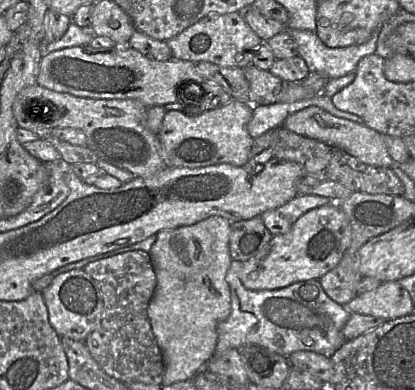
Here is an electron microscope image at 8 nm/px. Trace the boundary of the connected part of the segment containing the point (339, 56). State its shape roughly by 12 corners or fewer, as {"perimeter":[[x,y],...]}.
{"perimeter":[[286,28],[309,71],[330,79],[376,54],[377,28],[360,45],[326,46],[315,32]]}

